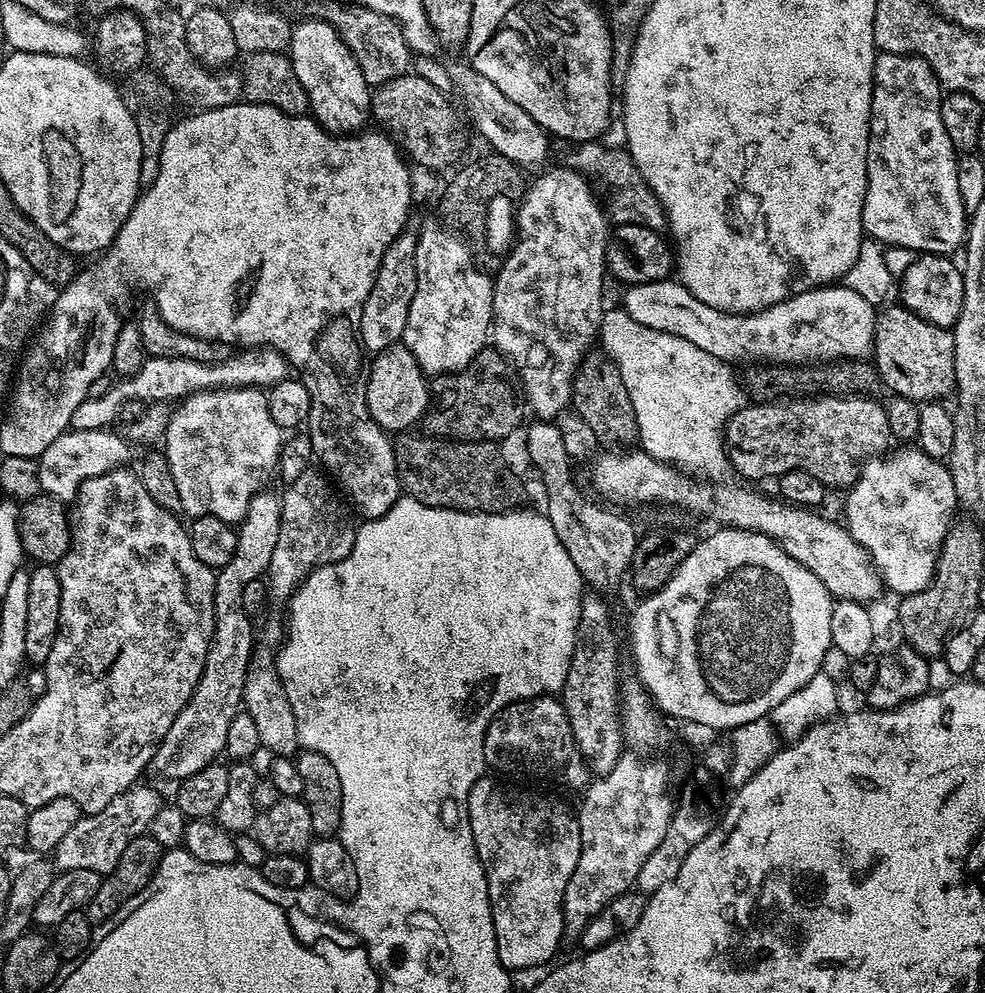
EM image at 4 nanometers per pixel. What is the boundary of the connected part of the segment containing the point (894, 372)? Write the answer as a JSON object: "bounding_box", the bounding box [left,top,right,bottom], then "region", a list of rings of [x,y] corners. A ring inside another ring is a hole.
{"bounding_box":[874,307,956,402],"region":[[[885,307],[885,312],[881,311],[876,318],[874,363],[883,387],[888,387],[889,393],[917,402],[951,397],[956,387],[952,332],[926,322],[909,308],[895,307]]]}

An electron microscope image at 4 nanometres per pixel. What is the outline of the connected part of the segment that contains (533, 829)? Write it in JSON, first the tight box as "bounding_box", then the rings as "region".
{"bounding_box":[468,778,580,970],"region":[[[481,778],[468,795],[468,821],[476,853],[488,879],[488,897],[494,918],[498,958],[502,966],[515,970],[536,968],[546,963],[555,954],[560,939],[566,936],[564,895],[566,882],[570,882],[570,874],[574,874],[574,866],[578,866],[580,857],[579,819],[552,800],[545,804],[524,804],[522,793],[495,788],[488,778]]]}

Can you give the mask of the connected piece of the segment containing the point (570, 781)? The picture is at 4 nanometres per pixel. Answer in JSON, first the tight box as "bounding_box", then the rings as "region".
{"bounding_box":[484,695,590,793],"region":[[[555,695],[518,700],[500,711],[484,735],[484,762],[500,776],[537,780],[568,792],[579,793],[590,783],[588,763],[576,745],[564,705]]]}

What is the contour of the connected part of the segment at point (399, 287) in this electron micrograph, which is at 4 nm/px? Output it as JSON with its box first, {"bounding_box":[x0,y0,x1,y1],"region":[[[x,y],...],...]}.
{"bounding_box":[360,230,418,354],"region":[[[411,230],[401,232],[400,237],[389,246],[380,263],[378,274],[374,278],[374,286],[362,306],[362,322],[360,323],[360,342],[365,353],[379,354],[386,346],[401,343],[404,339],[406,314],[410,310],[410,302],[414,302],[414,290],[418,286],[416,273],[416,241],[417,233]]]}

